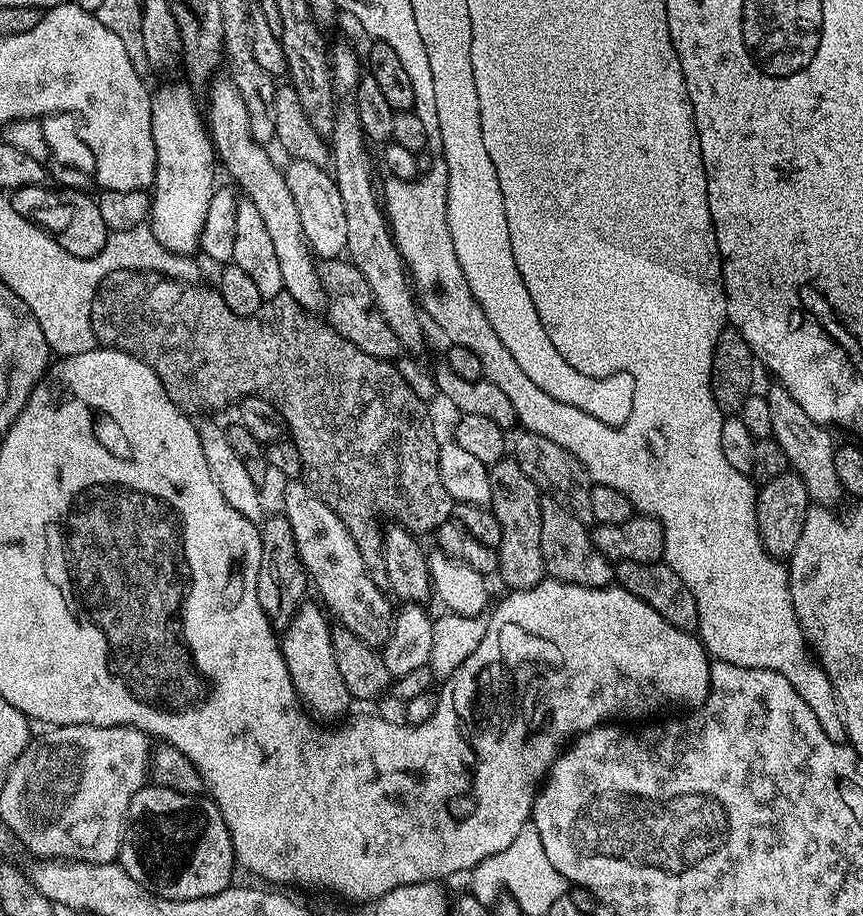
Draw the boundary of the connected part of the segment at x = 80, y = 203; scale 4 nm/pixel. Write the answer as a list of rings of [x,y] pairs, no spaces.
[[[30,186],[11,193],[12,205],[22,218],[37,224],[39,228],[55,236],[58,246],[78,258],[96,256],[108,244],[109,228],[102,220],[99,206],[87,191],[61,190],[56,186]]]

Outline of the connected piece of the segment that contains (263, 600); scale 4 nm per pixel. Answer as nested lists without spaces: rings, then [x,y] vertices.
[[[283,514],[269,515],[260,528],[260,565],[256,571],[256,597],[262,610],[268,615],[273,629],[283,630],[305,599],[304,591],[309,591],[310,581],[304,571],[304,563],[294,542],[294,530],[288,517]]]

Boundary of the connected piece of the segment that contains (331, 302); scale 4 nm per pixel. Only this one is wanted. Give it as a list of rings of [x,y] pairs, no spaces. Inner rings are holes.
[[[344,258],[321,259],[318,264],[318,284],[326,301],[327,323],[342,334],[342,338],[354,342],[358,350],[366,350],[366,354],[379,360],[392,362],[397,359],[396,355],[401,355],[402,349],[398,338],[394,338],[394,330],[384,324],[384,317],[376,309],[366,278],[362,278],[351,262]]]

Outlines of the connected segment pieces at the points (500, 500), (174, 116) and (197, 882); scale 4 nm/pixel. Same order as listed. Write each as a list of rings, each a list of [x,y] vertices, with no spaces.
[[[505,458],[491,465],[488,476],[492,480],[490,507],[498,518],[498,526],[502,526],[502,542],[498,549],[498,577],[505,584],[505,589],[522,592],[538,586],[546,578],[542,562],[542,493],[534,486],[534,482],[530,482],[530,478],[526,478],[526,474],[522,474],[522,466],[518,466],[514,458]]]
[[[164,84],[152,92],[152,133],[156,147],[156,182],[151,189],[150,223],[154,238],[166,250],[185,258],[200,247],[202,226],[206,226],[206,212],[217,187],[218,157],[212,147],[210,128],[196,105],[197,93],[193,85]]]
[[[145,786],[138,790],[138,794],[134,794],[134,798],[128,807],[128,817],[124,819],[124,833],[120,839],[120,854],[118,863],[121,868],[126,870],[126,874],[130,874],[130,878],[134,878],[134,882],[138,882],[143,888],[149,888],[156,896],[165,896],[171,900],[193,900],[194,898],[206,898],[218,894],[222,890],[226,890],[232,883],[232,868],[234,869],[234,857],[232,854],[232,843],[230,842],[230,834],[226,822],[222,818],[222,814],[218,810],[218,806],[207,795],[187,796],[178,790],[170,790],[159,786]]]

